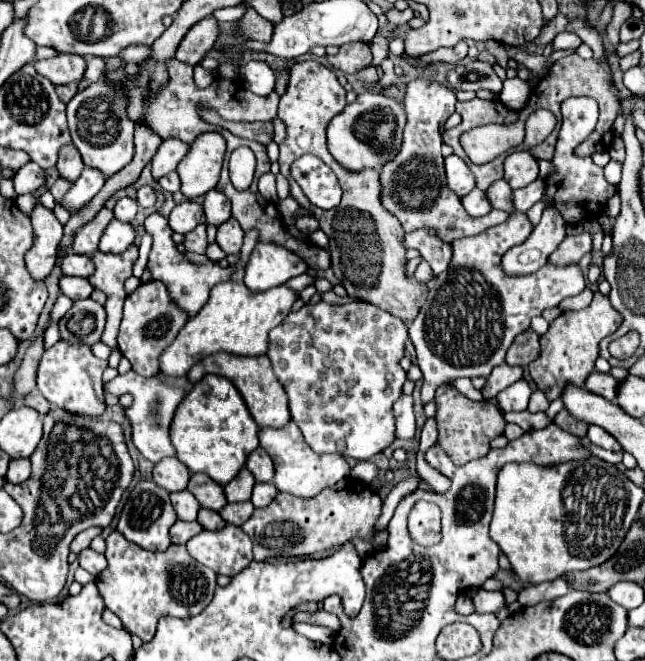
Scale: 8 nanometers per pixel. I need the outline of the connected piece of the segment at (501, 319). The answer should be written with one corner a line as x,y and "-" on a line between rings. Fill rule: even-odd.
512,212
504,224
492,226
478,236
452,242
448,270
428,284
420,312
408,326
410,340
416,348
416,360
424,374
420,390
422,406
434,398
434,390
444,382
452,382
460,376
490,376
492,368
504,362
512,340
530,328
534,316
586,288
586,278
578,264
554,266
546,262
534,274
508,276
500,264
502,256
512,246
522,244
530,232
532,222
528,216

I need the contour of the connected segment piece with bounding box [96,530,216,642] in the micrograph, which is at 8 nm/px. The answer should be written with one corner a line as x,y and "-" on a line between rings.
110,532
106,538
106,570
96,578
98,592
104,606
112,610
128,632
140,636
142,642
154,638
156,624
162,616
188,618
200,614
212,600
216,588
216,574
210,568
202,568
182,544
172,544
164,552
142,550
128,542
120,532

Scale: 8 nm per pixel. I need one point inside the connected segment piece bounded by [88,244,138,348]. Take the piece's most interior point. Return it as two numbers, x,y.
112,270

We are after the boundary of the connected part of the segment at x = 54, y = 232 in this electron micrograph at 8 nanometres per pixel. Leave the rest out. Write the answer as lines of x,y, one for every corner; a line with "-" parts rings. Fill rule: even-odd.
36,206
32,212
32,228
34,228
34,244
30,252
26,252
24,262
34,280
46,280
56,264
56,248
62,240
62,224
56,220
54,212
44,206

